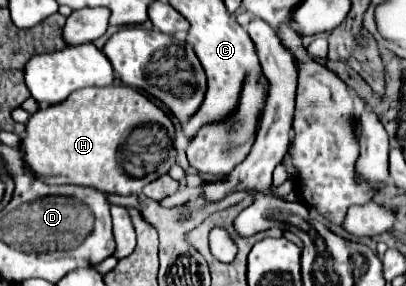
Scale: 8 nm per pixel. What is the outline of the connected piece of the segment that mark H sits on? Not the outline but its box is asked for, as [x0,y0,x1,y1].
[22,84,176,194]

